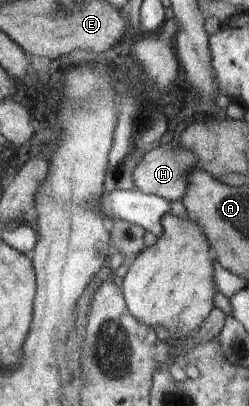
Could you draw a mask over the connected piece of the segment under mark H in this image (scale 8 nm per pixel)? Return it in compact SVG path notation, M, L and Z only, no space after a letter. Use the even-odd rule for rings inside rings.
M156 145L151 150L148 150L136 165L136 169L133 171L134 189L144 193L144 195L157 195L166 199L168 203L182 200L186 187L188 187L188 171L192 167L196 166L196 157L190 153L190 151L182 151L180 147L167 150L168 147L163 145Z

